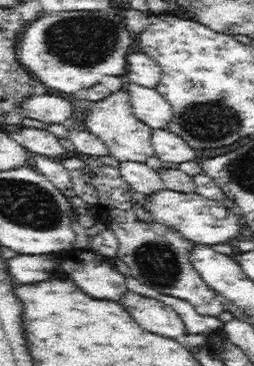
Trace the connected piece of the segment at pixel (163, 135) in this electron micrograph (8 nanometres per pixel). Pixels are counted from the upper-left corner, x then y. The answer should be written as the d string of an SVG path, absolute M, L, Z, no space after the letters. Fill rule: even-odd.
M153 129L151 144L155 156L165 162L181 164L195 158L195 149L169 129Z

